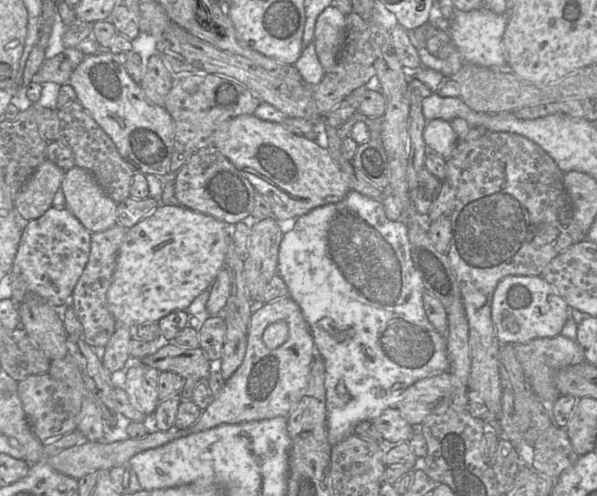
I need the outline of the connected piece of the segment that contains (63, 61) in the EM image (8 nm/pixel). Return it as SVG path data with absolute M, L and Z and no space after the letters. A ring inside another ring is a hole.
M69 48L53 58L46 59L42 68L33 75L32 82L39 84L55 82L59 85L67 83L84 58L85 55L80 50Z

